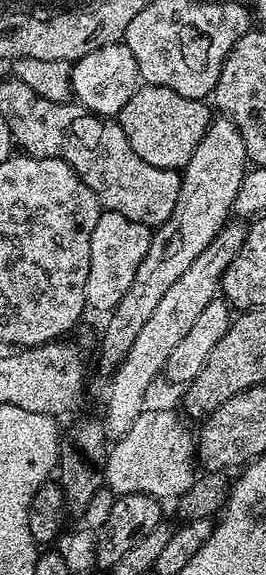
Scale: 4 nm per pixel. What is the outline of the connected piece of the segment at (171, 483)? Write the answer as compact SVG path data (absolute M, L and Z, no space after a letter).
M145 409L144 413L138 416L138 420L134 420L130 432L111 443L104 480L107 489L113 490L113 495L149 494L152 498L161 500L178 500L187 492L190 484L194 484L198 476L198 446L194 441L194 430L192 434L191 428L183 422L185 419L177 414L172 410Z

